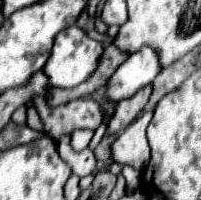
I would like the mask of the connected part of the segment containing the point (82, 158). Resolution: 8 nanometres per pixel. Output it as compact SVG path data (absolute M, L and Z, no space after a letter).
M64 135L54 141L60 157L69 165L73 174L82 178L102 171L102 169L95 170L97 161L94 153L89 148L82 152L73 151L69 144L69 138L69 135Z

